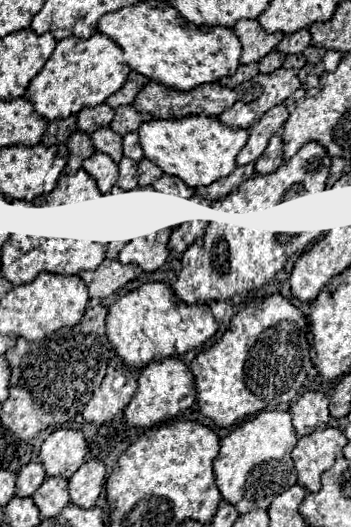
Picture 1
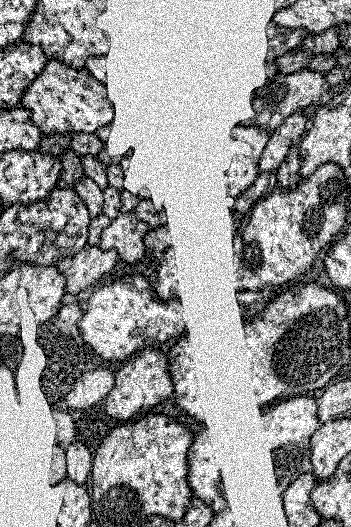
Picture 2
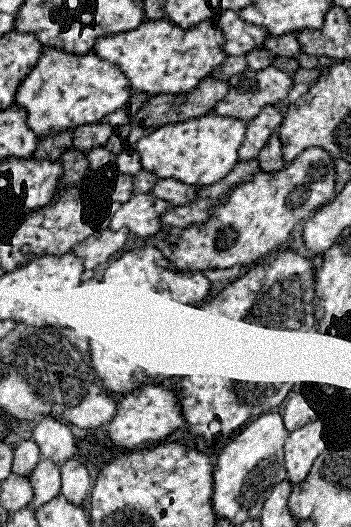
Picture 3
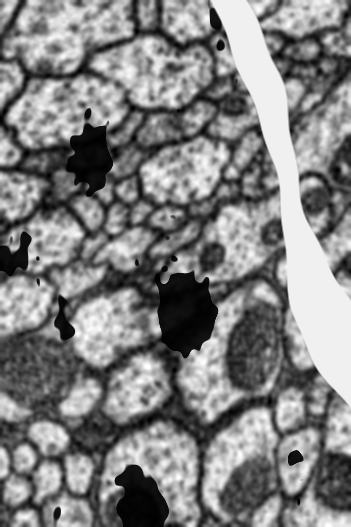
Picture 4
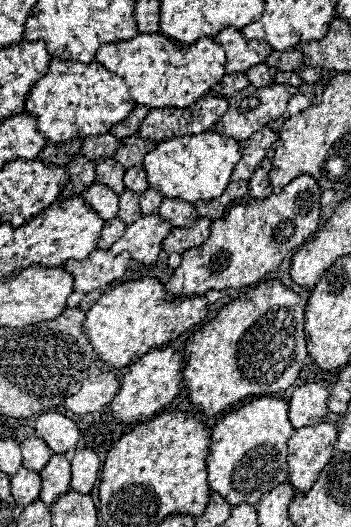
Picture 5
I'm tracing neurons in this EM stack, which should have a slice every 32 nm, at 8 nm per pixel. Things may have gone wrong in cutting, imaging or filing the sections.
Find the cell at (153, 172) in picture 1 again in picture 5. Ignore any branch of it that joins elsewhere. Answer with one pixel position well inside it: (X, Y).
(150, 201)

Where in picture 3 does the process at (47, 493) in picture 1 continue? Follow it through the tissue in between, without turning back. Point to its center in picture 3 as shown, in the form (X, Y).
(47, 480)

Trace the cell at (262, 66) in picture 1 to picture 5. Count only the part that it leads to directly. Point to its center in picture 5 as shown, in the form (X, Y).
(261, 76)

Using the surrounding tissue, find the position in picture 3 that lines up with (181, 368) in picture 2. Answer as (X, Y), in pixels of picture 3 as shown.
(192, 398)

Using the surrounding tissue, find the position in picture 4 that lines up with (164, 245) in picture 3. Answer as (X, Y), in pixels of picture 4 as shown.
(148, 277)

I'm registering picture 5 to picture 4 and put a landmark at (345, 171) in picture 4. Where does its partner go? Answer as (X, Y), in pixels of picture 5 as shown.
(337, 169)

